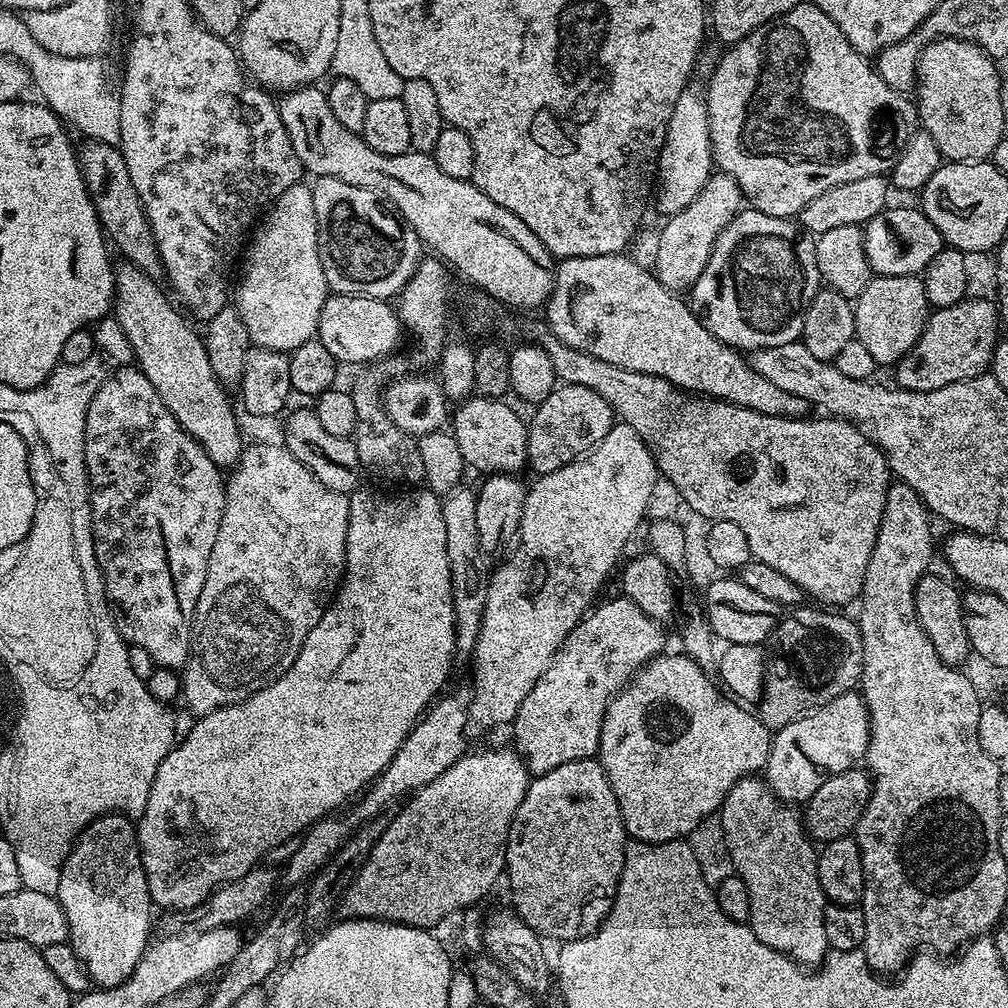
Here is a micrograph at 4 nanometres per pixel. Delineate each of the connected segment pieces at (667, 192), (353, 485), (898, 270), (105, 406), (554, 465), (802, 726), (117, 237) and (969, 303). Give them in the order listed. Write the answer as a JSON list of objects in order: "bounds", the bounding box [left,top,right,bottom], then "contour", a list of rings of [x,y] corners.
[{"bounds":[654,88,714,217],"contour":[[[688,88],[680,95],[678,102],[674,102],[674,114],[670,114],[668,133],[664,139],[664,145],[660,151],[660,158],[656,165],[656,180],[658,183],[654,188],[654,204],[664,211],[665,217],[678,214],[698,198],[702,186],[711,178],[714,171],[712,158],[712,139],[710,138],[710,126],[708,125],[708,101],[703,91],[694,92]]]},{"bounds":[282,407,362,494],"contour":[[[311,407],[296,408],[290,412],[283,417],[285,420],[282,437],[282,443],[288,453],[298,458],[298,462],[305,464],[314,474],[314,478],[318,478],[318,482],[322,482],[322,486],[330,490],[351,494],[361,487],[362,469],[355,439],[327,432],[322,427],[322,422],[318,422],[318,414]]]},{"bounds":[863,206,945,276],"contour":[[[889,206],[863,225],[864,249],[873,273],[877,276],[914,276],[930,266],[934,254],[945,248],[938,226],[925,218],[919,207],[895,208]]]},{"bounds":[84,366,226,669],"contour":[[[121,366],[115,369],[104,381],[98,394],[94,394],[90,402],[90,410],[86,410],[84,453],[88,471],[88,493],[92,507],[92,536],[96,540],[94,554],[100,573],[104,575],[104,593],[108,596],[109,605],[114,609],[116,625],[129,645],[140,646],[142,650],[146,650],[146,654],[150,654],[150,658],[158,668],[183,669],[192,651],[192,621],[196,614],[196,603],[202,594],[202,586],[206,582],[206,566],[210,562],[210,550],[214,550],[214,542],[218,538],[218,526],[222,526],[226,487],[222,469],[210,458],[210,454],[206,454],[206,450],[202,450],[200,443],[176,421],[174,414],[170,414],[158,390],[150,386],[150,378],[146,378],[136,366]]]},{"bounds":[527,383,616,476],"contour":[[[561,383],[542,403],[535,405],[536,412],[527,421],[528,462],[536,476],[545,476],[564,464],[582,456],[602,440],[616,423],[613,408],[600,394],[586,386]]]},{"bounds":[762,690,870,805],"contour":[[[853,690],[805,711],[784,728],[775,729],[768,765],[762,770],[763,779],[779,800],[803,805],[834,774],[857,767],[868,755],[870,722],[864,697]]]},{"bounds":[78,141,164,278],"contour":[[[98,141],[98,142],[84,142],[84,145],[79,145],[78,148],[78,159],[80,162],[80,172],[84,175],[84,185],[86,186],[88,193],[90,194],[90,198],[92,199],[92,205],[94,206],[94,210],[98,214],[98,218],[100,219],[100,227],[104,229],[105,237],[114,245],[116,243],[116,248],[118,251],[124,255],[123,259],[127,261],[127,263],[132,264],[138,270],[142,270],[146,275],[151,276],[153,278],[159,277],[161,273],[164,271],[164,267],[162,266],[162,262],[160,261],[160,255],[158,254],[158,246],[154,242],[154,234],[150,230],[150,224],[148,219],[146,218],[146,212],[144,207],[142,206],[142,202],[138,198],[138,190],[134,190],[134,181],[130,178],[130,170],[126,170],[126,158],[120,152],[119,147],[114,145],[107,145],[106,142]]]},{"bounds":[895,298,1002,392],"contour":[[[965,298],[954,306],[937,308],[929,315],[918,342],[895,365],[895,387],[915,392],[942,390],[942,386],[966,382],[966,378],[982,376],[989,371],[1002,331],[1000,309],[995,299],[972,299]]]}]

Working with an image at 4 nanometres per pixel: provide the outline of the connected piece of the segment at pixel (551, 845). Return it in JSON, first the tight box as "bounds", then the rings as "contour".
{"bounds":[504,759,626,942],"contour":[[[599,759],[566,762],[566,766],[558,766],[558,770],[535,777],[508,828],[504,867],[506,884],[508,880],[512,891],[511,907],[541,938],[549,936],[555,942],[567,942],[594,934],[612,909],[624,869],[625,847],[626,833],[618,798],[614,798],[614,790]]]}

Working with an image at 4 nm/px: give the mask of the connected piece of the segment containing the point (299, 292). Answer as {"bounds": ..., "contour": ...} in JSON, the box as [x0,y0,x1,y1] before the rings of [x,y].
{"bounds":[234,183,330,353],"contour":[[[307,183],[290,186],[267,209],[266,218],[259,221],[258,227],[251,233],[246,255],[242,260],[244,277],[240,280],[240,289],[234,292],[234,307],[246,322],[246,334],[255,347],[292,353],[302,342],[316,336],[318,318],[322,306],[327,302],[330,289],[322,274],[322,262],[318,250],[318,226],[314,214],[314,194]]]}

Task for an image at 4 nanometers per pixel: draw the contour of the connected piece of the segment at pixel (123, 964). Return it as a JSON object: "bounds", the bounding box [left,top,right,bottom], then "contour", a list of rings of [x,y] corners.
{"bounds":[54,814,154,988],"contour":[[[119,814],[100,816],[90,822],[72,845],[54,895],[68,923],[72,950],[84,963],[89,981],[96,988],[116,988],[126,982],[153,935],[154,905],[140,847],[136,845],[135,823]]]}

